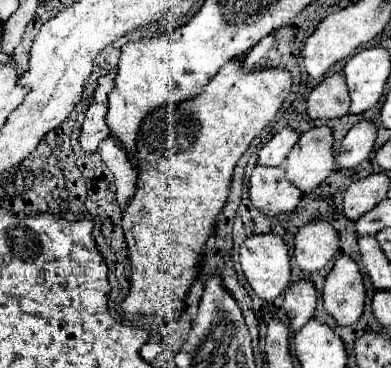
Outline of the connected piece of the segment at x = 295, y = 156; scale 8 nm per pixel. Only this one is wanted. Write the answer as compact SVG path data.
M314 127L302 133L282 163L286 179L302 193L312 193L334 171L332 143L328 127Z

